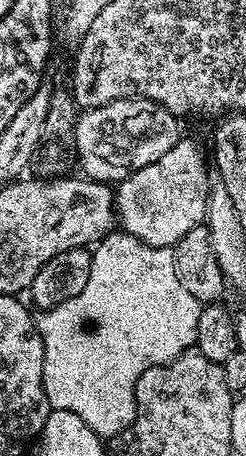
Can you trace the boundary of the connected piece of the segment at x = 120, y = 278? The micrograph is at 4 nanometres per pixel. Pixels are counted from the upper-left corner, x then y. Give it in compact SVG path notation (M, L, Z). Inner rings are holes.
M110 231L96 242L92 254L91 276L87 278L83 291L79 291L79 295L75 295L75 299L67 299L53 309L46 309L40 314L41 317L36 318L37 330L41 332L43 351L45 352L43 355L43 387L49 400L50 410L72 411L74 415L79 415L79 419L83 419L83 423L87 423L87 427L91 427L91 431L95 431L97 436L102 439L117 436L120 438L133 423L137 384L143 371L156 365L168 365L169 362L176 361L185 350L194 348L202 302L197 301L195 295L191 295L191 291L187 291L187 287L183 287L183 283L179 283L179 275L175 275L172 248L160 249L154 245L144 245L139 239L132 237L130 233Z

